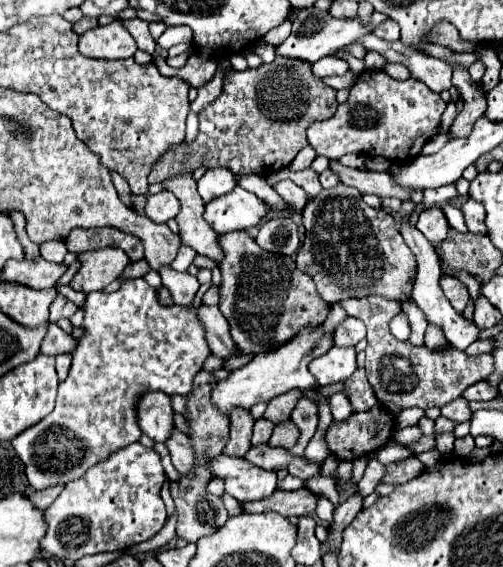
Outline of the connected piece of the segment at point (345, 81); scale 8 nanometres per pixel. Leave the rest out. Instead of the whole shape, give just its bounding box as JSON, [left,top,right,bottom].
[323,70,357,90]

